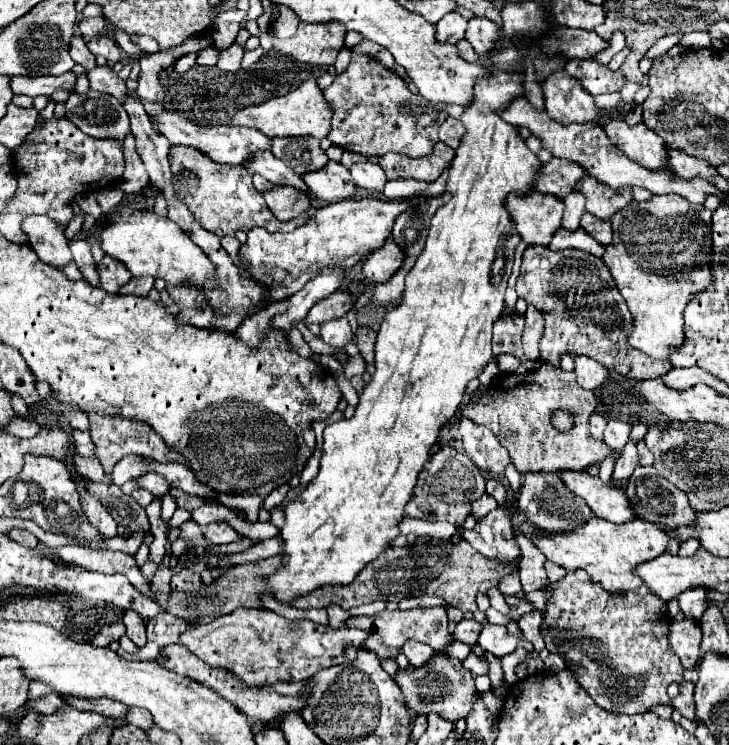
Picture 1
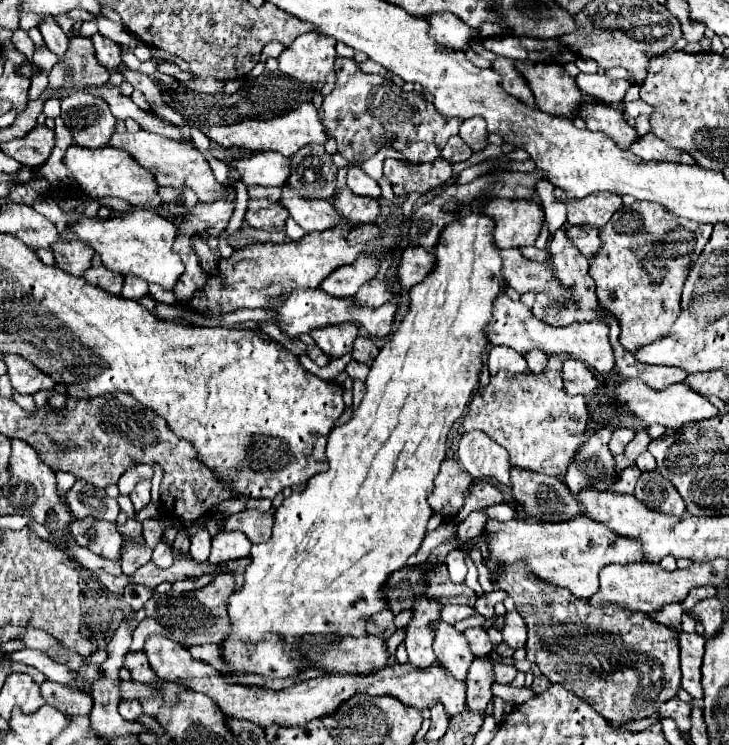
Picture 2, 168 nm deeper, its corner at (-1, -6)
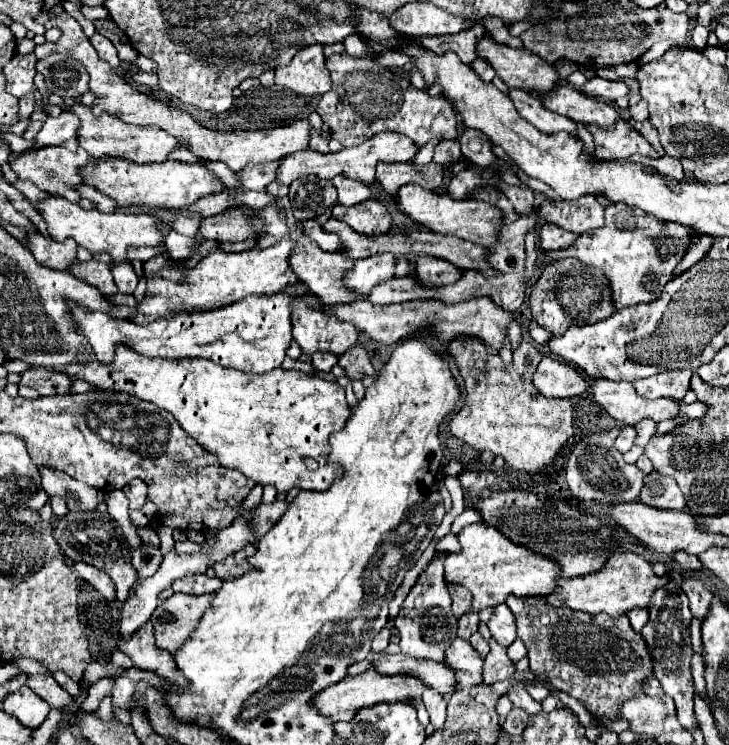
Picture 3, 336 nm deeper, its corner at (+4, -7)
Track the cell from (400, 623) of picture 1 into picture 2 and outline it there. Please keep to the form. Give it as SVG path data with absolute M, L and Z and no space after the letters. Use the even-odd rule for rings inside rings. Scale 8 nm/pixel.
M433 621L431 629L435 633L433 637L433 651L437 661L459 681L465 681L467 669L473 663L475 655L471 653L467 639L463 633L459 633L453 625L445 621Z

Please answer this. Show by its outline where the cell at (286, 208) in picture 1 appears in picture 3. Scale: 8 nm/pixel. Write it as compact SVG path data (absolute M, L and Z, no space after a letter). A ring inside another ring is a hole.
M234 208L224 214L202 218L196 236L218 242L222 252L244 252L256 246L254 230L246 224L246 216L242 216L242 212L234 212Z

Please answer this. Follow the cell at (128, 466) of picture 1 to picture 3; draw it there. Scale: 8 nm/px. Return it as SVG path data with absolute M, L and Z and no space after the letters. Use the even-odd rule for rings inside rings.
M112 490L112 492L106 494L104 502L106 502L106 506L108 506L108 514L120 524L120 528L122 528L122 532L124 532L128 544L130 544L130 552L136 550L136 548L142 544L142 540L138 538L136 528L132 526L132 522L130 522L130 518L128 518L126 496L124 496L120 490Z

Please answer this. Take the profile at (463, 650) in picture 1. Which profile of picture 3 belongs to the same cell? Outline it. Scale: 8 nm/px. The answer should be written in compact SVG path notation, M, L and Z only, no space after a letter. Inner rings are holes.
M514 688L514 692L510 692L508 698L512 700L512 704L514 704L516 708L526 710L528 714L540 714L540 712L542 712L542 704L536 702L536 700L526 692L526 688Z

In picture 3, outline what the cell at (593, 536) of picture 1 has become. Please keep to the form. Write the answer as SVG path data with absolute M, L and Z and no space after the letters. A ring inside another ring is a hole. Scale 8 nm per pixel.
M482 522L466 526L460 534L460 552L458 554L438 554L444 558L444 580L450 584L466 586L472 592L470 610L480 612L484 608L502 604L508 596L528 598L528 596L548 596L558 578L558 568L552 560L538 558L528 548L510 544L496 528L490 528Z

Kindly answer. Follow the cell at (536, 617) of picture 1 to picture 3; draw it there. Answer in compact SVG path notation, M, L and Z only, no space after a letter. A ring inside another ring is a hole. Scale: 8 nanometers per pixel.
M498 604L488 620L490 634L502 644L510 646L516 640L516 624L514 624L514 614L506 604Z

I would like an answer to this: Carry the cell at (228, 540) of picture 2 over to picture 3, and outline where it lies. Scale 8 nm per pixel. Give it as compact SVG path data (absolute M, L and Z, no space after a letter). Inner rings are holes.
M244 548L242 552L238 552L236 556L228 556L226 560L214 564L214 572L218 578L222 580L232 580L238 574L242 574L242 568L252 568L248 564L248 548Z

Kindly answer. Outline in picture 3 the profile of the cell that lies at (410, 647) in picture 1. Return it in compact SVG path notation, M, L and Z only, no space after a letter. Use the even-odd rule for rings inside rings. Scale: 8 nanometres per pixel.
M430 564L430 568L426 568L426 576L418 576L418 582L412 586L394 622L394 626L400 632L398 646L402 648L402 652L422 660L444 662L446 650L456 638L456 628L458 628L458 620L452 614L450 606L452 606L452 598L448 594L446 582L442 580L442 564Z

